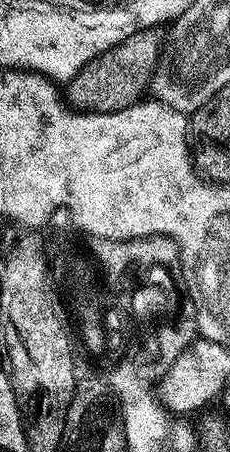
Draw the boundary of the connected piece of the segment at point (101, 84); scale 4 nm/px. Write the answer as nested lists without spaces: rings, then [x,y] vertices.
[[[163,25],[151,26],[134,32],[114,48],[102,52],[92,62],[88,62],[67,83],[66,96],[73,107],[94,113],[114,113],[141,101],[149,93],[156,77],[156,71],[166,50],[166,30]]]

